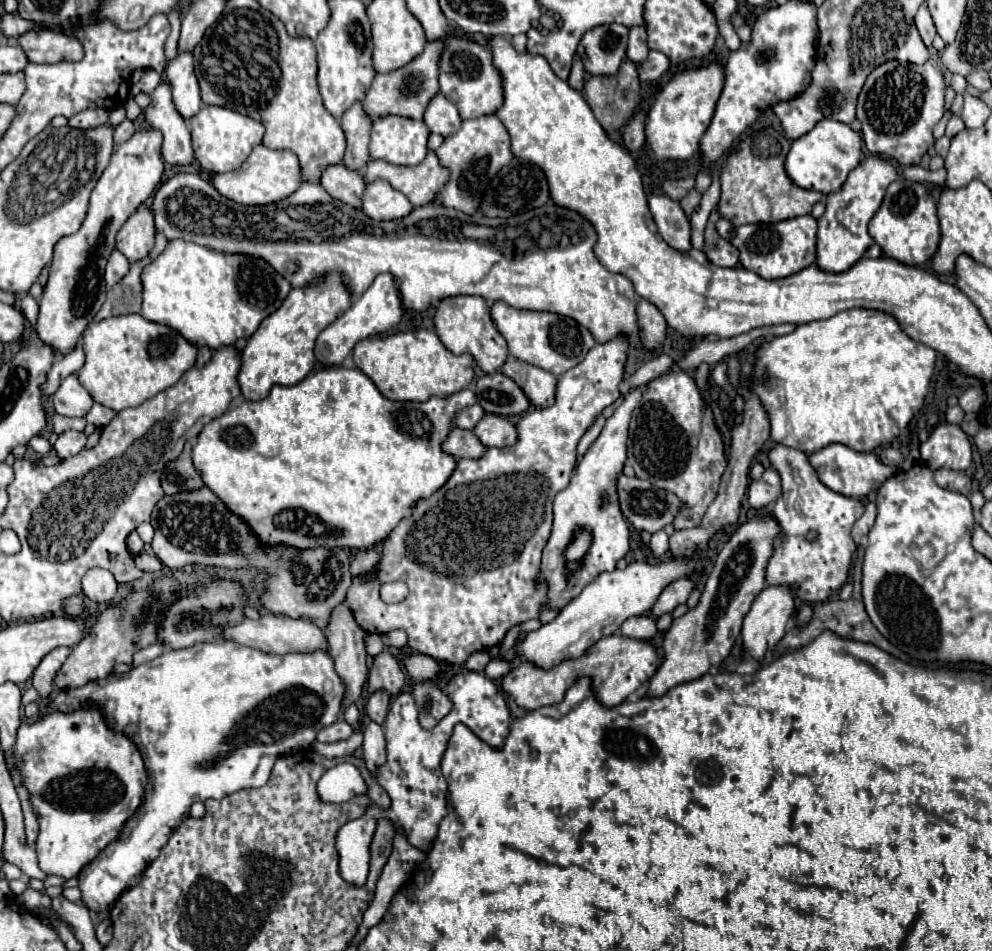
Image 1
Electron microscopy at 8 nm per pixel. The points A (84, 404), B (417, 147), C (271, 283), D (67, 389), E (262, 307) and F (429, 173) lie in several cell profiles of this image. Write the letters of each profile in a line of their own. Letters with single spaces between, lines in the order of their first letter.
A D
B
C E
F

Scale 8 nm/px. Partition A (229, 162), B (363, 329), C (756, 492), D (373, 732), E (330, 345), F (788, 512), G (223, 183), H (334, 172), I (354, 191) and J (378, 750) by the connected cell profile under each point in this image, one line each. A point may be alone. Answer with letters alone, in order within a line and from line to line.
A
B E
C
D J
F
G
H I

